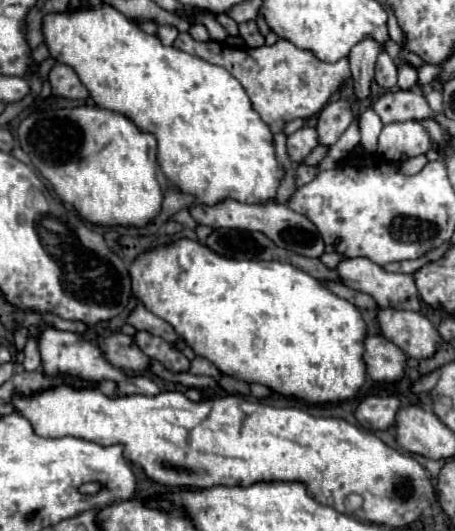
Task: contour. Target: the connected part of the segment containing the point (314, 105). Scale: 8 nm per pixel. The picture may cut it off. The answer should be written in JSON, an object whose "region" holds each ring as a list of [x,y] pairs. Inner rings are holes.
{"region":[[[179,33],[173,41],[175,49],[181,49],[193,57],[205,59],[213,65],[225,67],[247,91],[251,107],[261,115],[261,119],[273,129],[273,133],[281,133],[285,123],[293,119],[307,119],[317,115],[329,97],[339,91],[339,87],[351,77],[349,61],[341,59],[337,63],[325,63],[317,59],[311,51],[295,47],[287,39],[279,39],[275,45],[263,45],[257,49],[233,49],[225,43],[217,41],[195,41],[189,33]]]}

